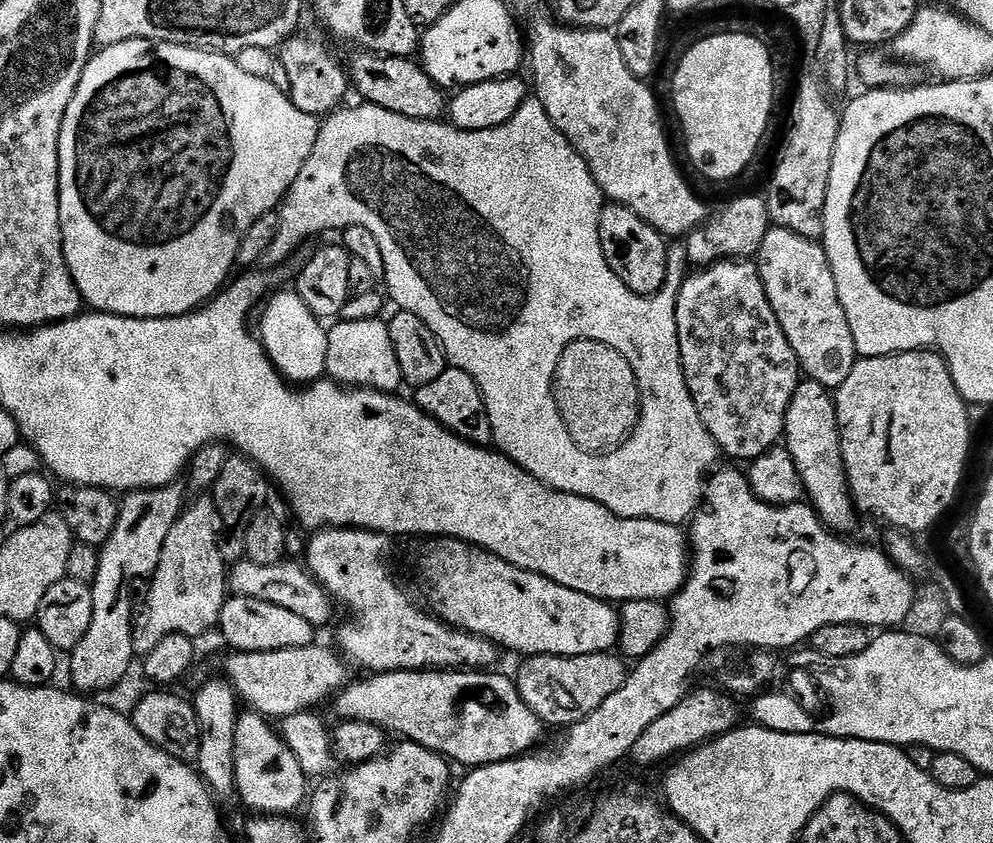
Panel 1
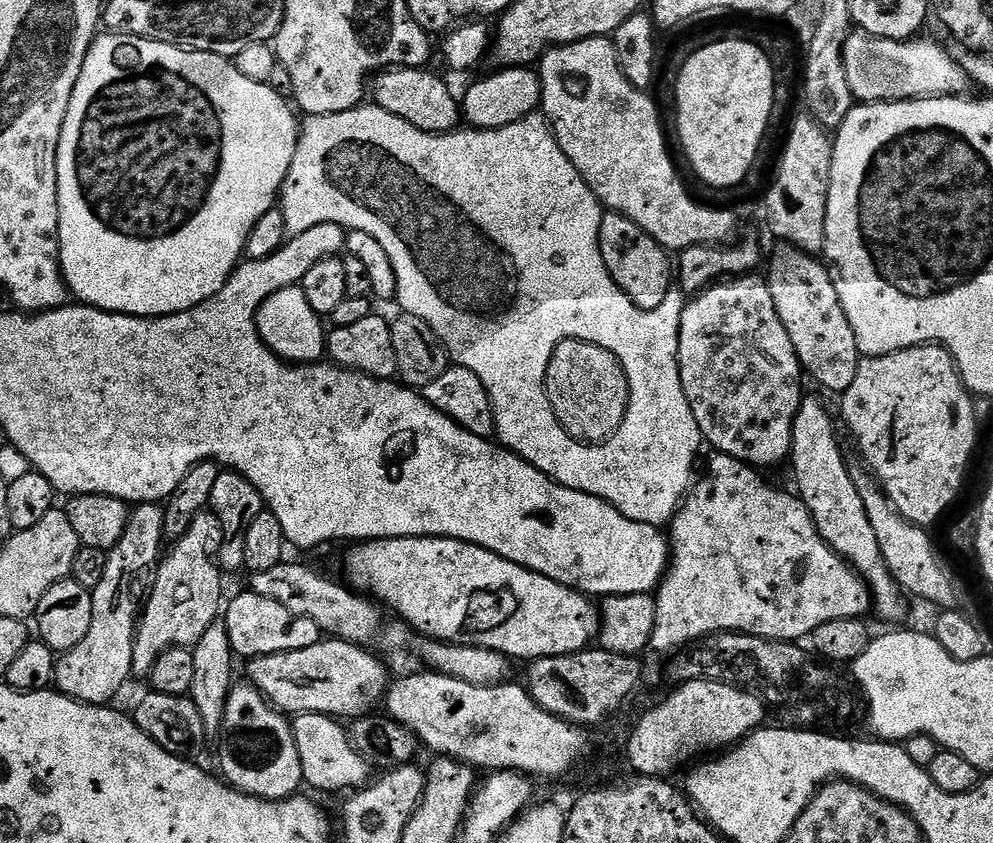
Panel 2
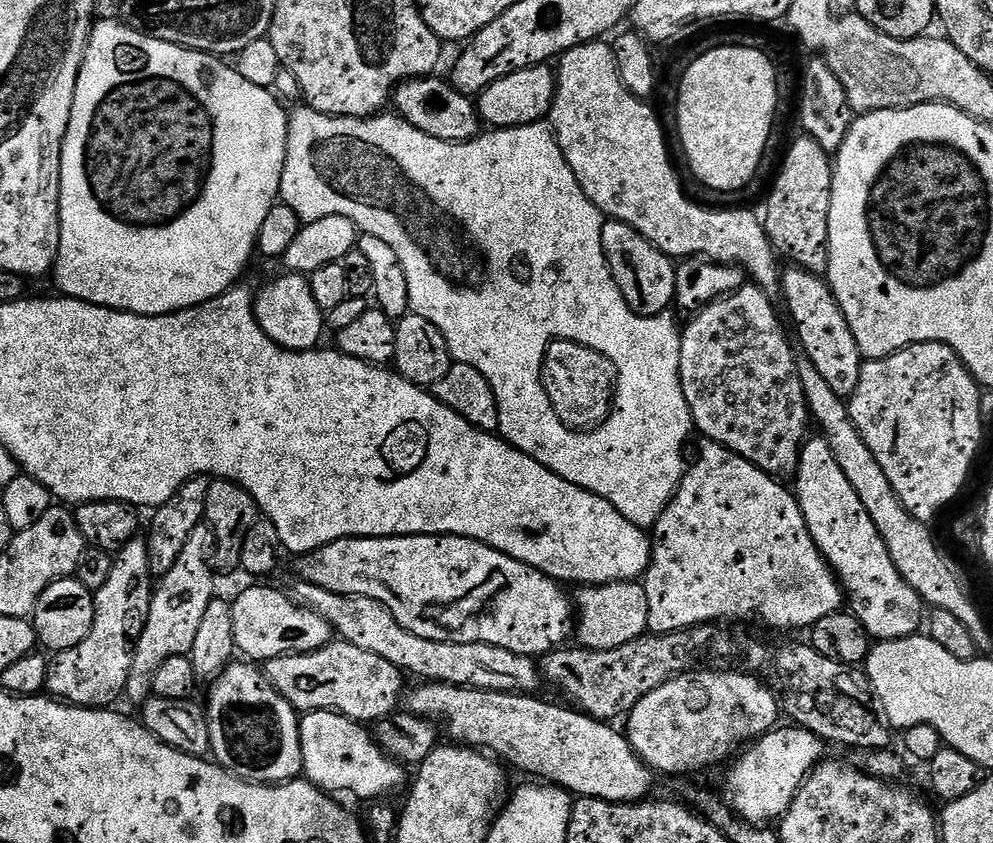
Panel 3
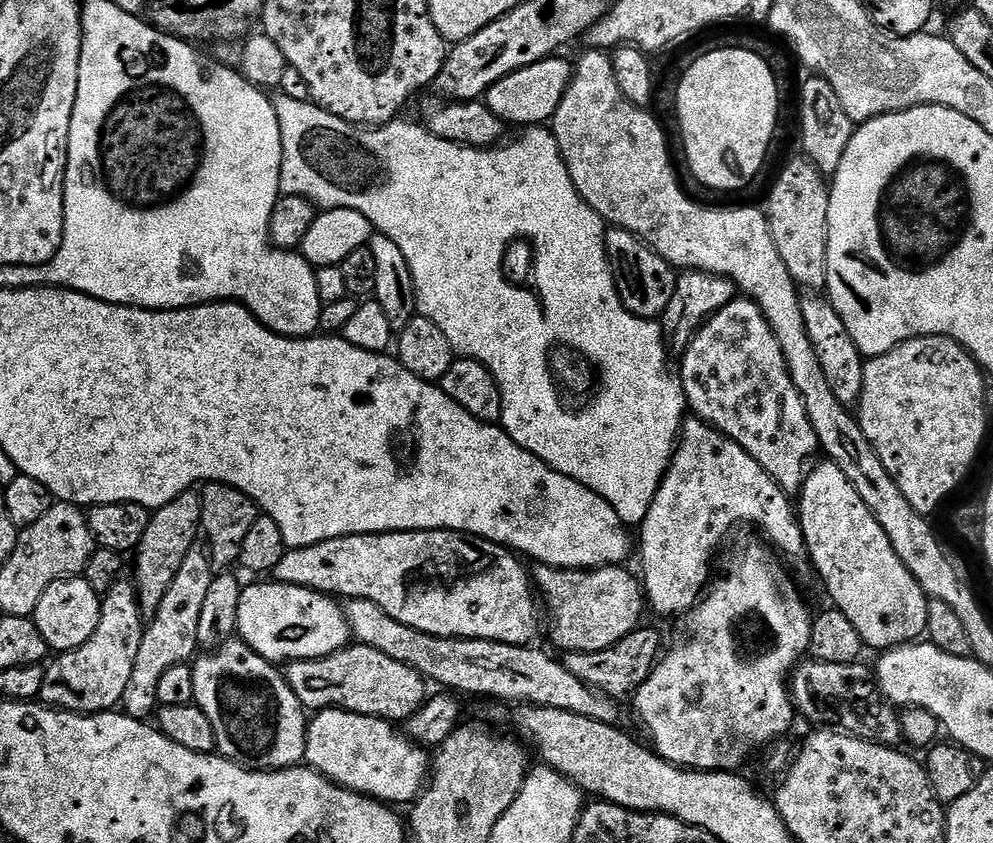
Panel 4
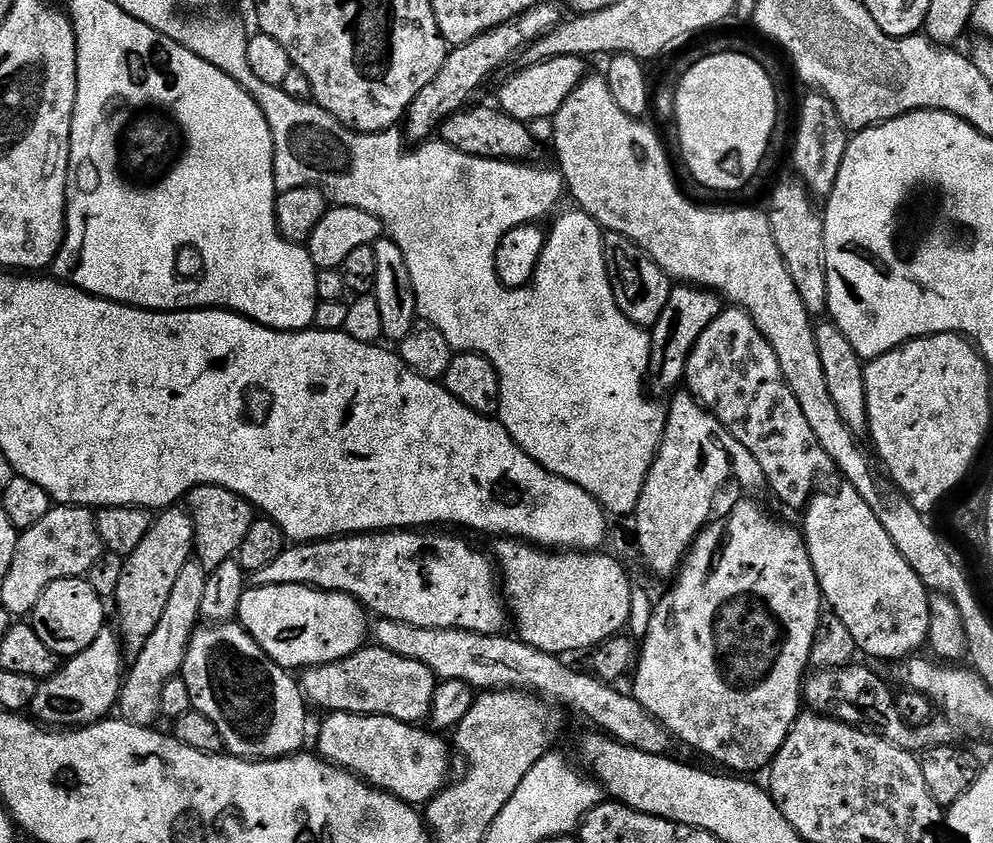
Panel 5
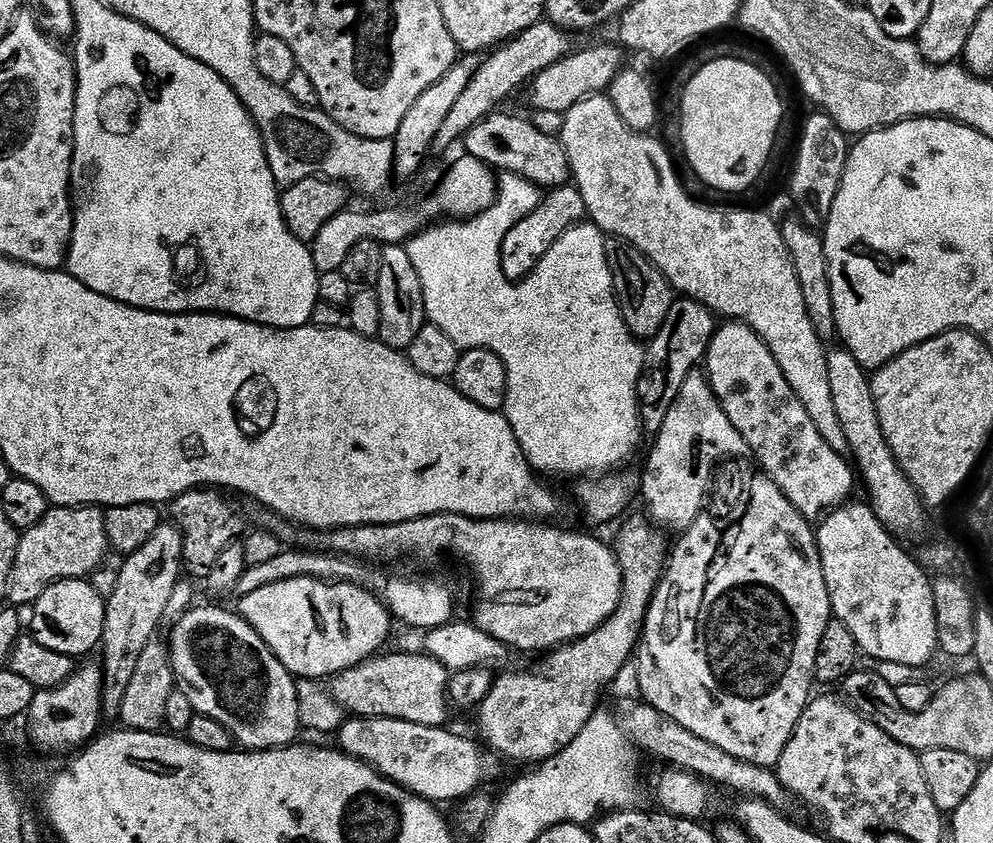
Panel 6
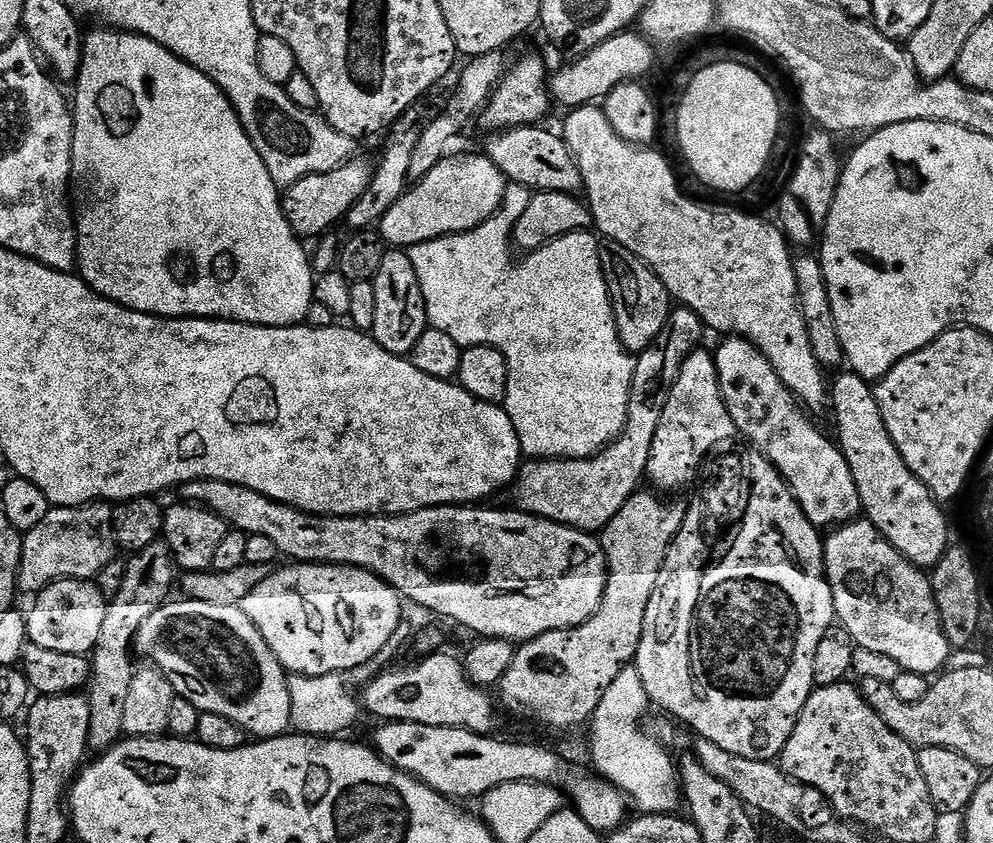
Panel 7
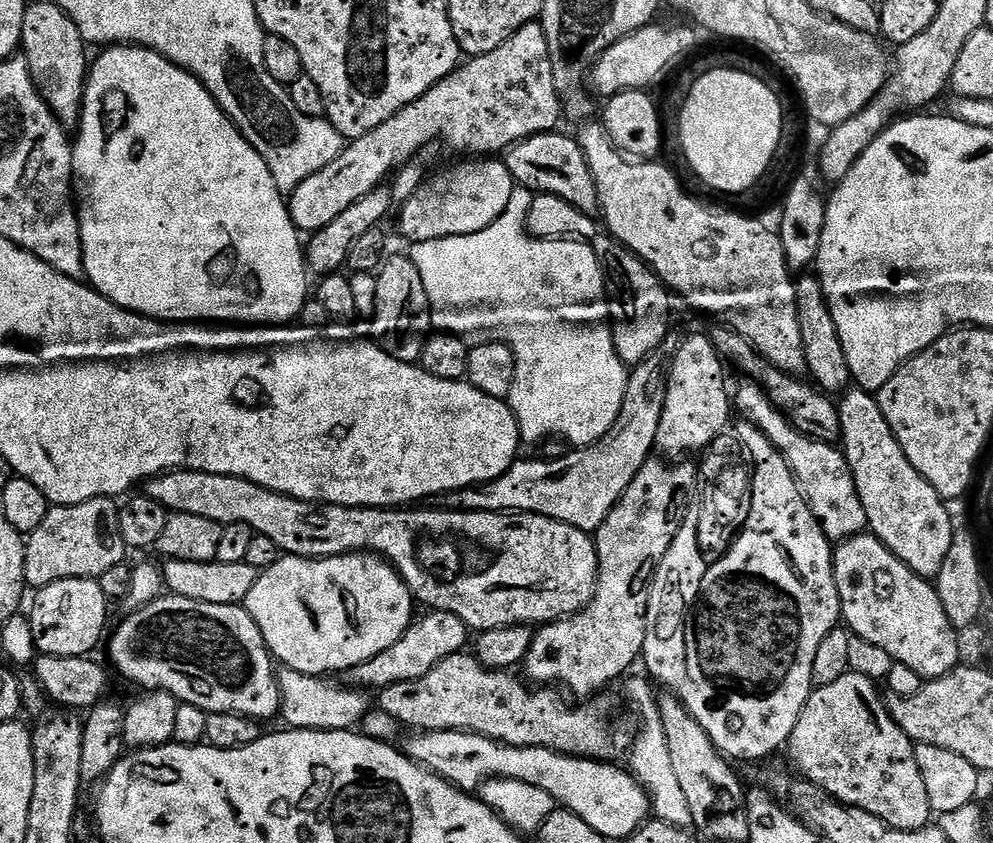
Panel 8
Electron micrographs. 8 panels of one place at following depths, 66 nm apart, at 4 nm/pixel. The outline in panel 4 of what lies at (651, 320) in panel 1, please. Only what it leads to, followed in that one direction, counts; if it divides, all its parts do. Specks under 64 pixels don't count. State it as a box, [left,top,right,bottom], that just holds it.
[274,94,686,526]

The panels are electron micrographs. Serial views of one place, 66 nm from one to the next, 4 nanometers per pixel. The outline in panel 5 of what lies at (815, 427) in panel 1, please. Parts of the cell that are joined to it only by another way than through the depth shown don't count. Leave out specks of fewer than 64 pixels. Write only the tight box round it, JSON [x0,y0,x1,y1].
[802,483,930,660]

